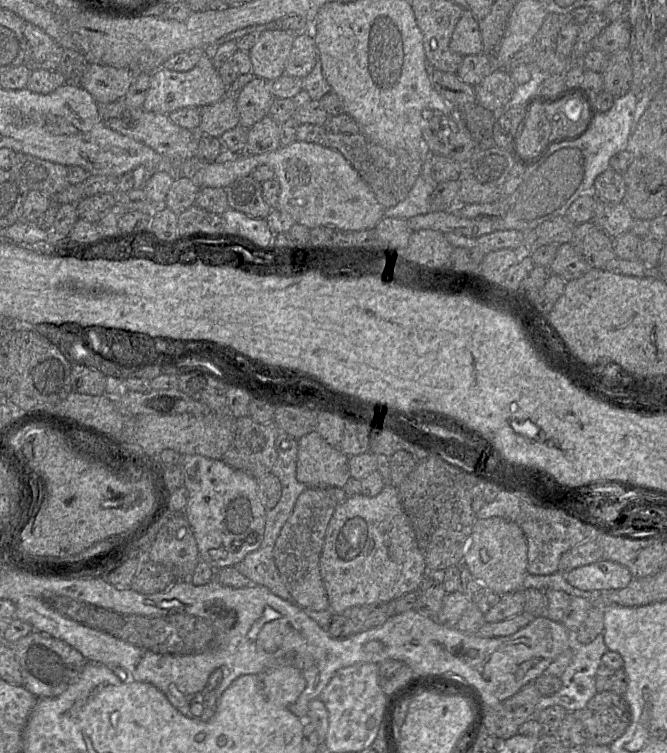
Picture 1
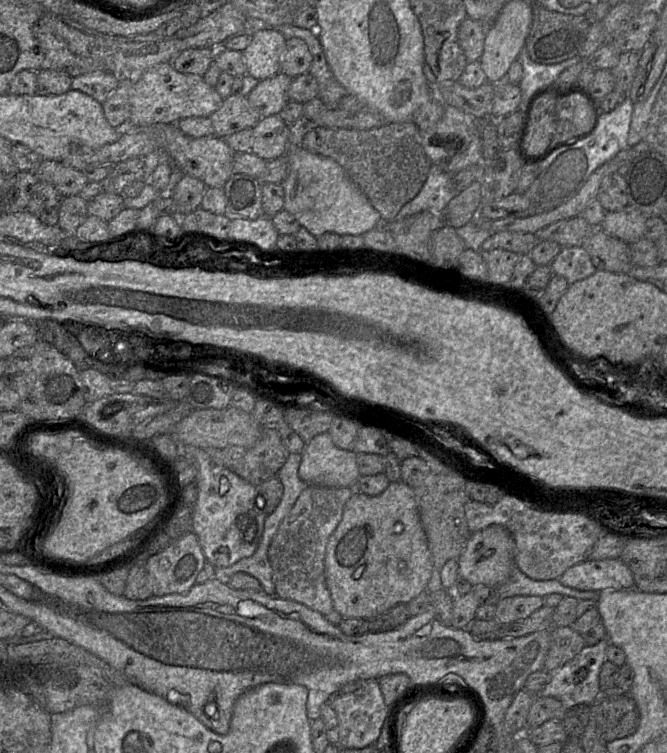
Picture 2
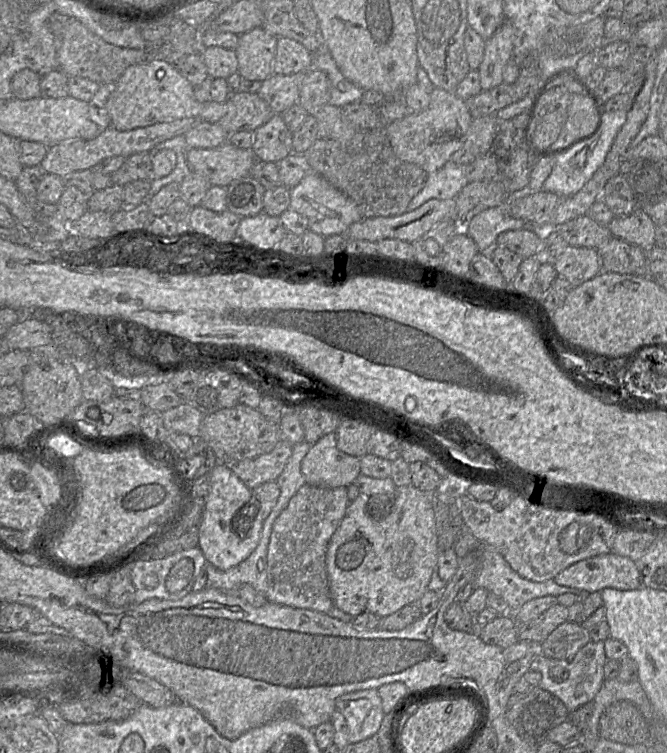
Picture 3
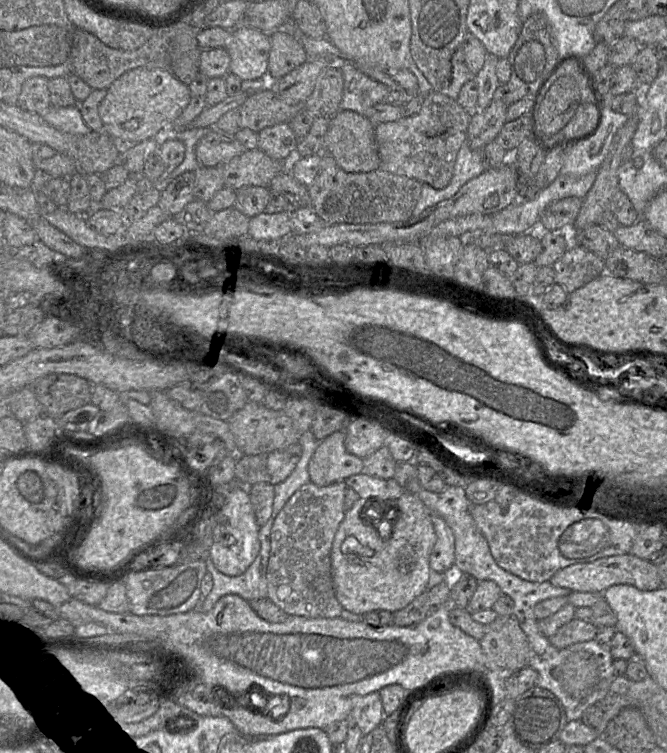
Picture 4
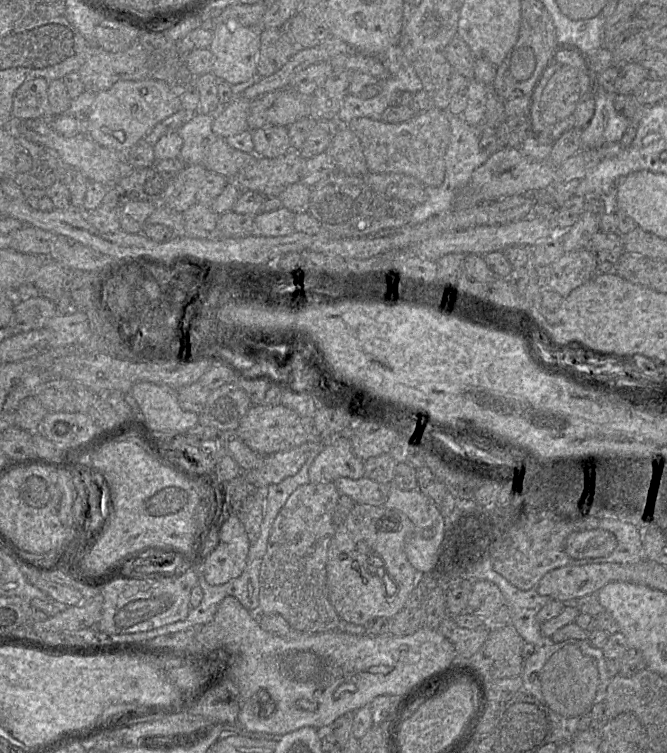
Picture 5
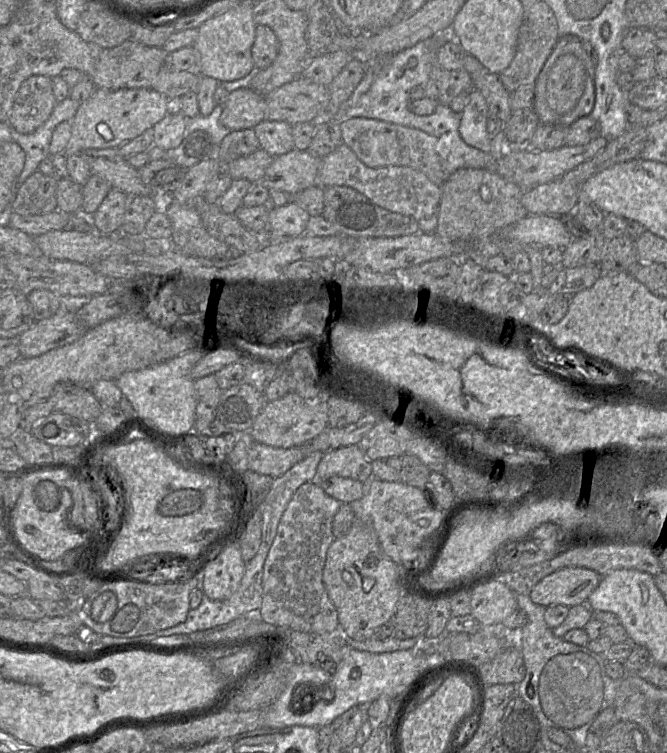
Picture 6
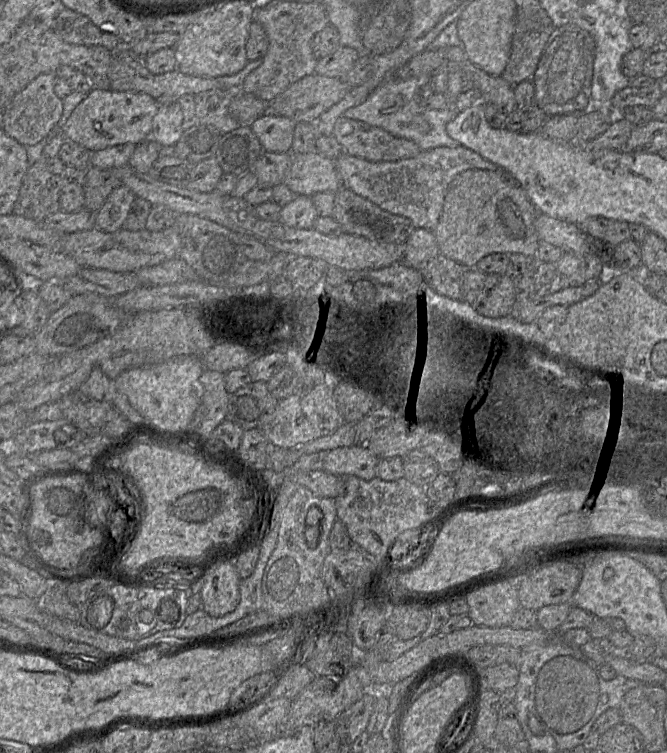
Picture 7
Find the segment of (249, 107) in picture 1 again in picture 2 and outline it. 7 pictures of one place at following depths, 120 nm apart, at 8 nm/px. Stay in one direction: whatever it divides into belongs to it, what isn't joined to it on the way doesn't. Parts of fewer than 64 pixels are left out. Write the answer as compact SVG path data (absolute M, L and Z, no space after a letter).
M278 73L271 78L259 81L246 98L261 118L279 115L289 101L288 90L291 81L292 78Z

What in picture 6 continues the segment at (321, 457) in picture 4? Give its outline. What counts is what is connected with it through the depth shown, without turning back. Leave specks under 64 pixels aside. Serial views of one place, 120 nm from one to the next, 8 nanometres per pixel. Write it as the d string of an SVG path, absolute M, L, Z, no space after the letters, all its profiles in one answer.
M350 445L323 452L317 471L316 480L322 481L333 476L351 478L360 482L371 479L372 465L358 445Z

